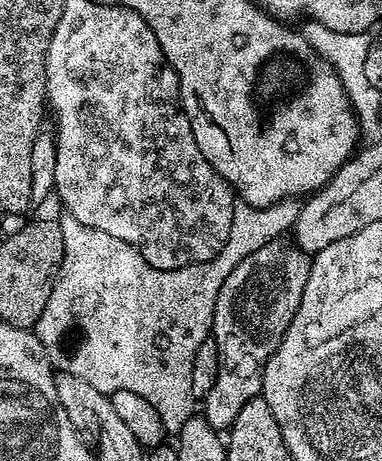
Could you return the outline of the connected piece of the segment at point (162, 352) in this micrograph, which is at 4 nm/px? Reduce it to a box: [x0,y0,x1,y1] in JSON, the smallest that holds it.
[34,198,301,434]

